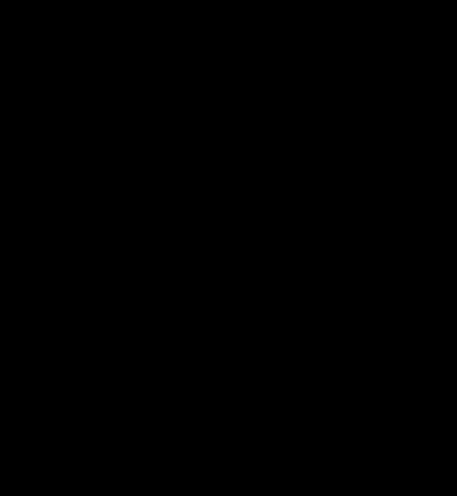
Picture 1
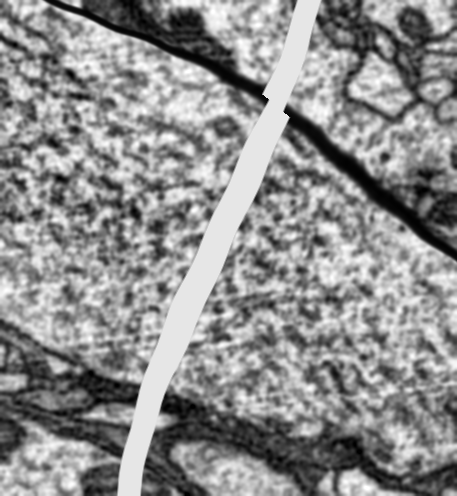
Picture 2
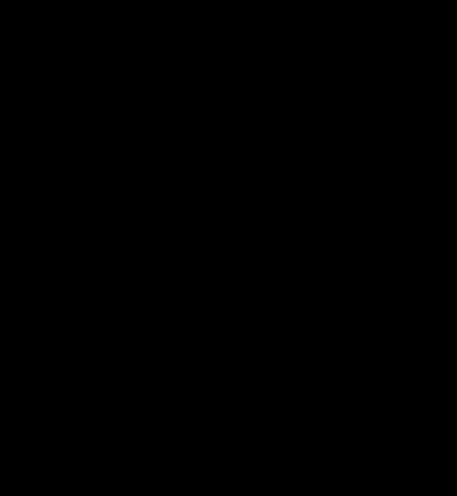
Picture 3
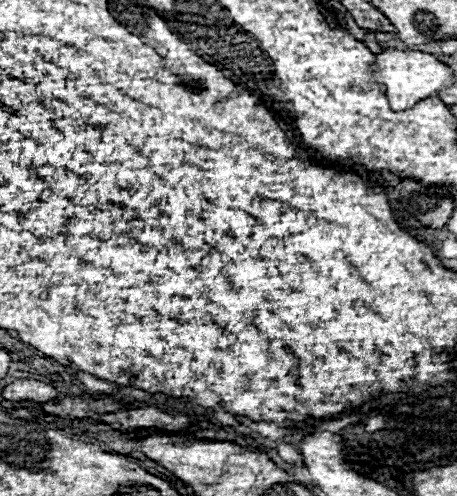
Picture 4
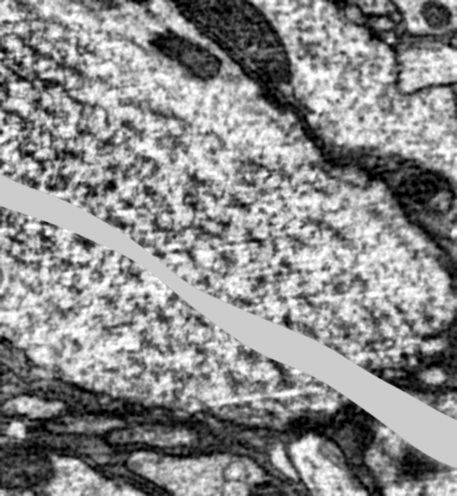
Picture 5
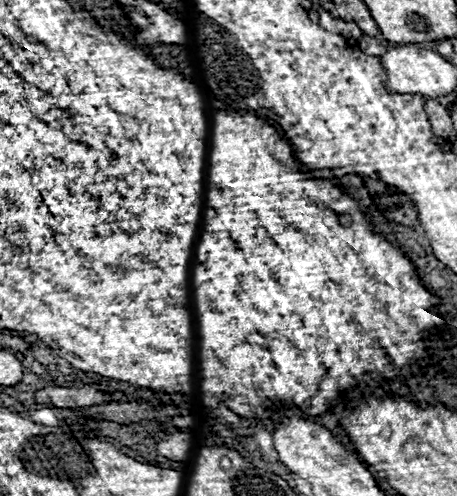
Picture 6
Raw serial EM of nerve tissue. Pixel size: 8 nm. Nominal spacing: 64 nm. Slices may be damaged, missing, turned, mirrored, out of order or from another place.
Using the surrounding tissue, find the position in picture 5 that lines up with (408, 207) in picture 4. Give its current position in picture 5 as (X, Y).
(418, 188)

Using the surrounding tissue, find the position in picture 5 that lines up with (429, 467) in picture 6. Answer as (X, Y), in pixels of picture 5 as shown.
(419, 480)

